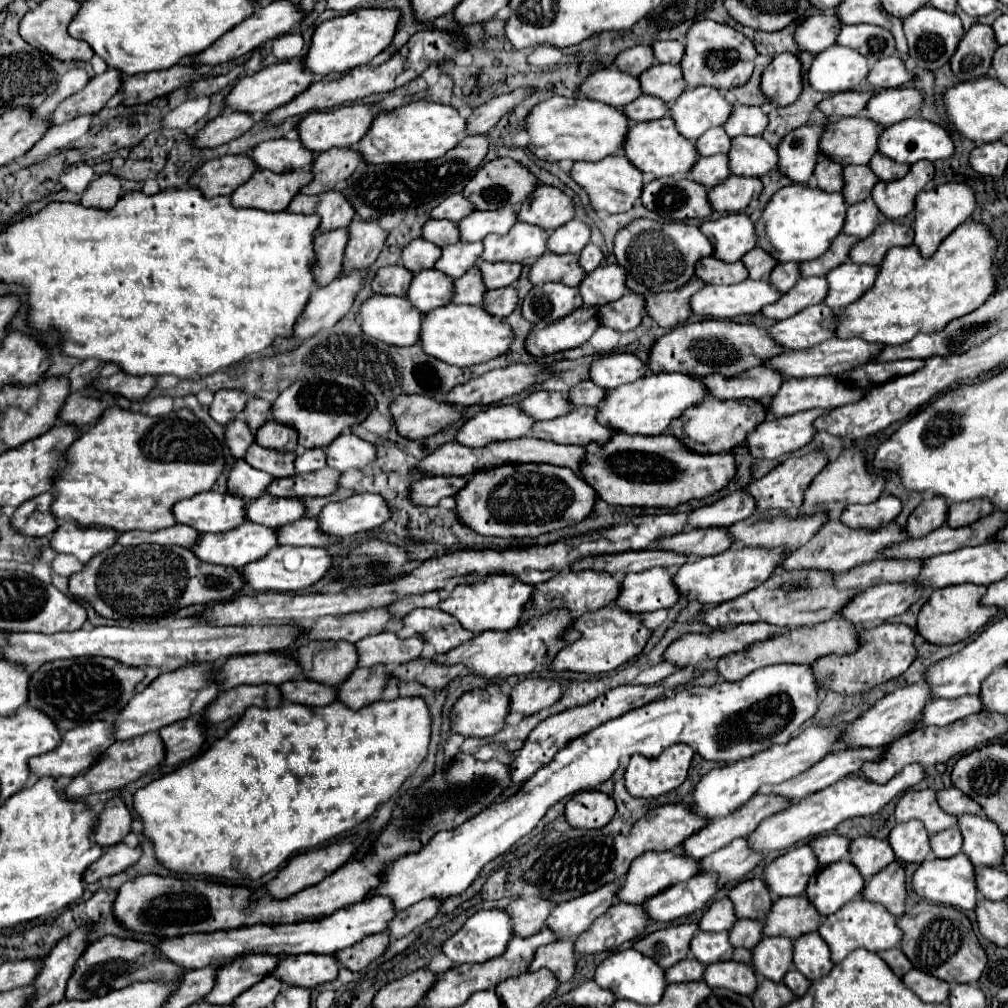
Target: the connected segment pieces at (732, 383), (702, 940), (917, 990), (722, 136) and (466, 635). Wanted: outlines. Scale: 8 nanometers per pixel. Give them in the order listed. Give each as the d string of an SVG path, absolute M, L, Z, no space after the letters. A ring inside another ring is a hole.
M756 366L732 378L726 378L722 374L708 374L700 378L700 382L706 386L706 394L718 400L762 400L766 394L774 394L782 378L784 376L778 376L770 368Z
M696 932L696 936L690 942L692 956L704 966L730 960L732 950L734 948L728 942L728 932Z
M910 970L902 976L904 986L908 986L922 1002L946 1002L950 984L938 982L938 978L930 978L930 974L922 974L920 970Z
M712 128L712 130L706 130L694 142L694 146L700 156L712 156L712 154L720 154L720 152L730 150L730 138L726 136L726 132L722 128Z
M418 608L404 616L404 626L398 632L400 638L410 638L414 634L426 636L426 642L434 646L438 654L446 654L460 646L462 642L472 640L476 634L462 630L460 622L440 608Z

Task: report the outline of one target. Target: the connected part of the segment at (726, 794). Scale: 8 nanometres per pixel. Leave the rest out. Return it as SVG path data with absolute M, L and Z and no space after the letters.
M806 728L802 734L798 734L796 738L792 738L786 744L774 744L754 756L742 758L734 764L722 766L722 768L714 768L710 772L706 772L700 782L694 786L692 790L692 800L688 802L688 808L706 820L718 818L718 816L726 816L732 810L736 810L738 806L742 806L746 800L750 800L756 790L764 784L780 784L788 778L792 778L794 774L800 774L802 770L808 770L814 762L822 760L836 744L838 744L838 734L840 730L828 730L828 728Z

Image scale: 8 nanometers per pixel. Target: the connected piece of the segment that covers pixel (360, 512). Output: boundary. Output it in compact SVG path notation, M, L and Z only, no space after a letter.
M354 494L348 500L330 502L318 514L320 532L344 538L356 532L372 530L390 518L388 506L378 494Z

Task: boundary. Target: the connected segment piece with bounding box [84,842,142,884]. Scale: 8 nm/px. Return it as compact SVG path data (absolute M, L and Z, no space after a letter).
M118 842L118 844L110 846L110 848L106 848L104 856L88 866L88 870L84 874L84 882L92 884L92 882L98 882L104 876L114 876L118 872L124 872L126 868L136 864L140 856L142 856L140 846L130 848L128 844Z

